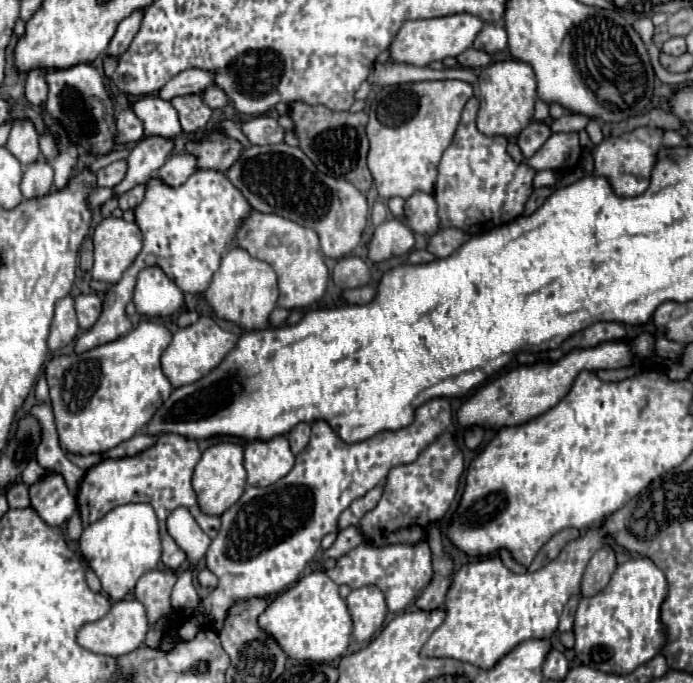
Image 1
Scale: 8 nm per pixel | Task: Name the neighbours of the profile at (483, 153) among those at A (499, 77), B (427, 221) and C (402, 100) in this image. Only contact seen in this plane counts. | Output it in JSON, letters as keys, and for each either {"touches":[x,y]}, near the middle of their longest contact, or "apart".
{"A":{"touches":[476,123]},"B":{"touches":[436,210]},"C":{"touches":[451,141]}}

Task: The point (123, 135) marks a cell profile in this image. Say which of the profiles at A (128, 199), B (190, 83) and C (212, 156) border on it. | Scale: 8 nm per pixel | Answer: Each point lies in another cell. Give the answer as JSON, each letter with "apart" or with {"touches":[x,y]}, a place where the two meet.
{"A":"apart","B":"apart","C":"apart"}

